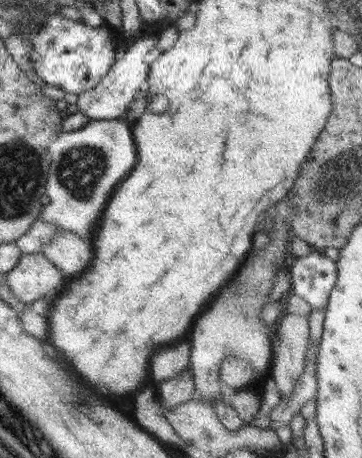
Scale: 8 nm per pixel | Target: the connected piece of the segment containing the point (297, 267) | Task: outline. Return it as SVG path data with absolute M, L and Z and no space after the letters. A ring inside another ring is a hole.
M313 251L292 259L287 270L293 285L292 294L304 298L313 311L325 309L337 282L336 262Z

